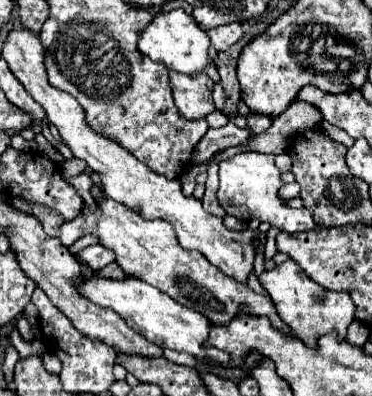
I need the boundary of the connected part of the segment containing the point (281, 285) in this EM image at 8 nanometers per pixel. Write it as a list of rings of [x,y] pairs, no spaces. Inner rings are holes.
[[[291,259],[277,265],[273,271],[263,271],[259,281],[271,295],[279,317],[291,327],[291,331],[303,343],[307,343],[309,347],[317,347],[317,339],[331,331],[337,331],[339,339],[345,339],[347,327],[355,319],[355,315],[353,315],[355,305],[347,293],[335,293],[335,291],[323,289],[315,281],[311,281],[305,275],[305,271]]]

